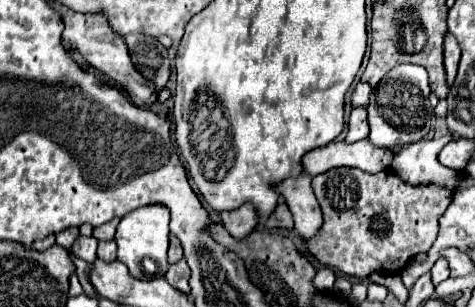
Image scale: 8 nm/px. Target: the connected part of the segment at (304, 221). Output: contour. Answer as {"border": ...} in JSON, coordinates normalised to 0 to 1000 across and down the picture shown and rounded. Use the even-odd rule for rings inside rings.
{"border":[[[638,564],[638,577],[625,583],[600,583],[583,603],[587,629],[600,642],[617,713],[621,713],[621,752],[642,779],[659,779],[672,746],[680,739],[680,694],[676,674],[655,622],[655,570]]]}

